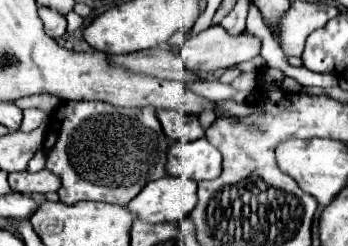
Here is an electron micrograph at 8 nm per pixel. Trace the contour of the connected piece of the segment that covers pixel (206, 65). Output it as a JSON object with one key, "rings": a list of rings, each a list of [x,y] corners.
{"rings":[[[215,24],[215,26],[209,26],[207,30],[199,32],[197,36],[193,38],[187,38],[183,42],[181,48],[177,48],[179,56],[183,58],[185,66],[189,70],[197,70],[197,72],[213,72],[213,70],[219,70],[219,68],[231,68],[231,66],[237,66],[241,62],[247,62],[255,56],[259,56],[259,50],[261,50],[261,40],[257,36],[253,36],[251,32],[241,32],[241,34],[229,34],[223,26]]]}

